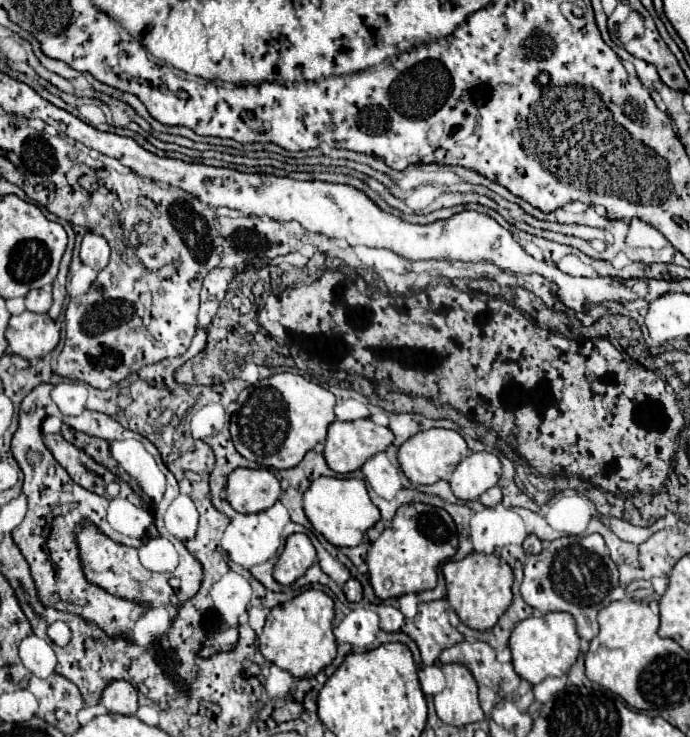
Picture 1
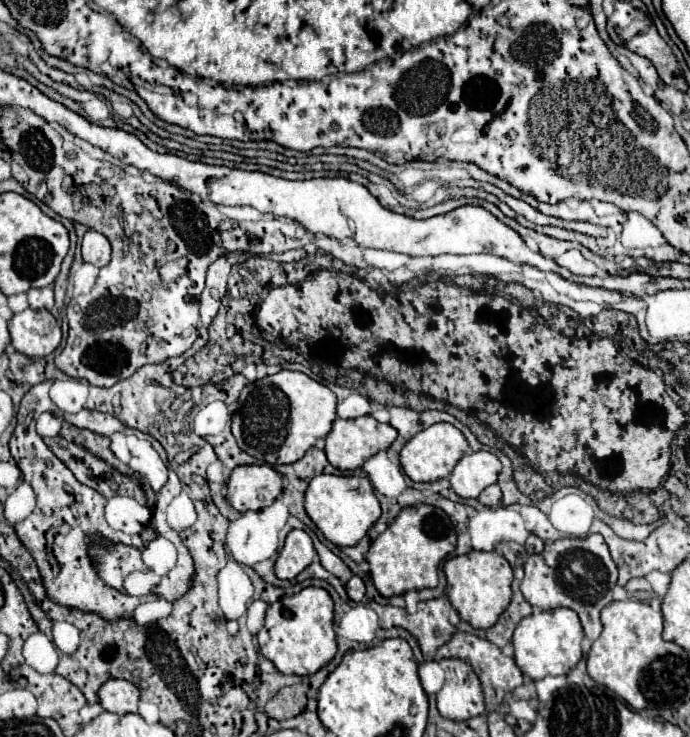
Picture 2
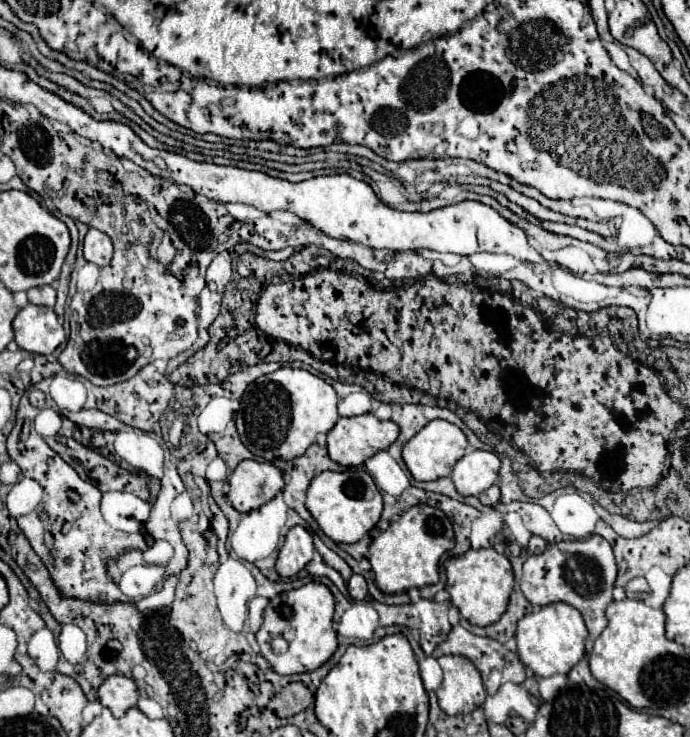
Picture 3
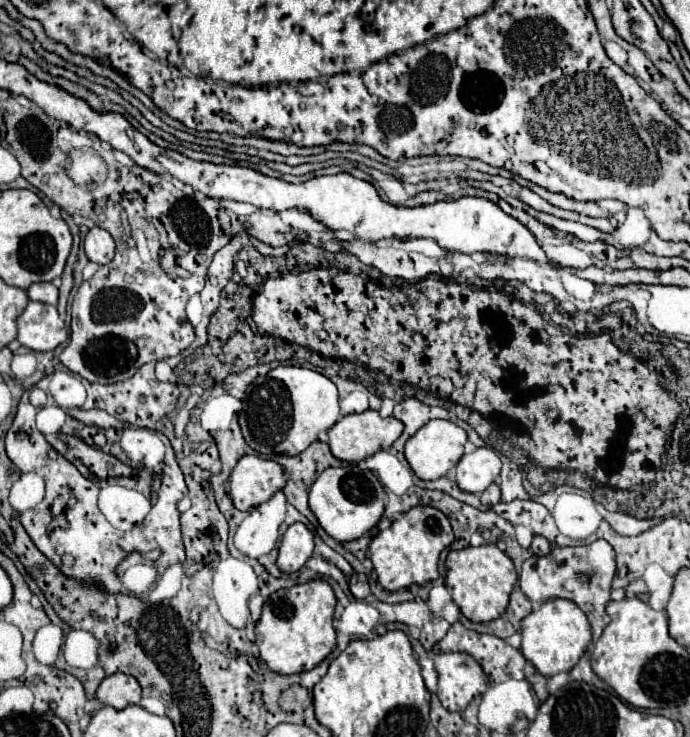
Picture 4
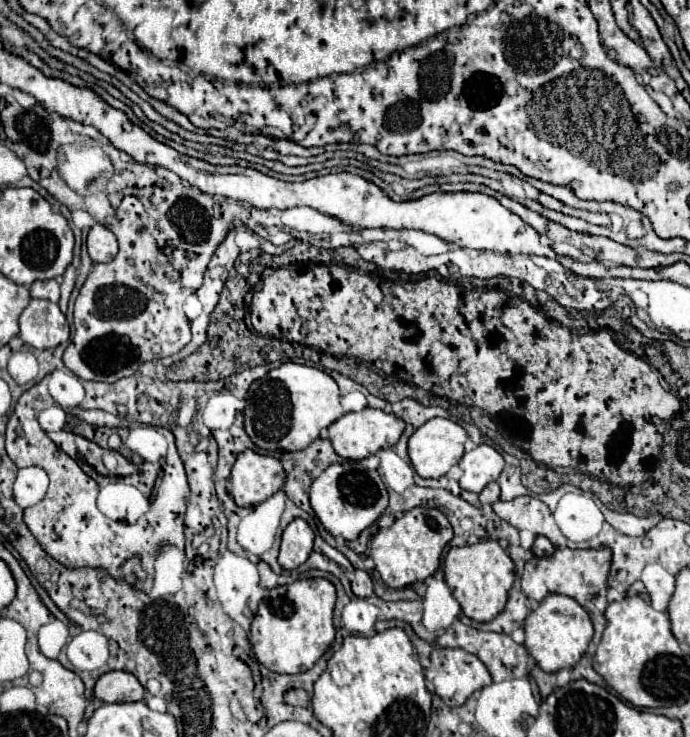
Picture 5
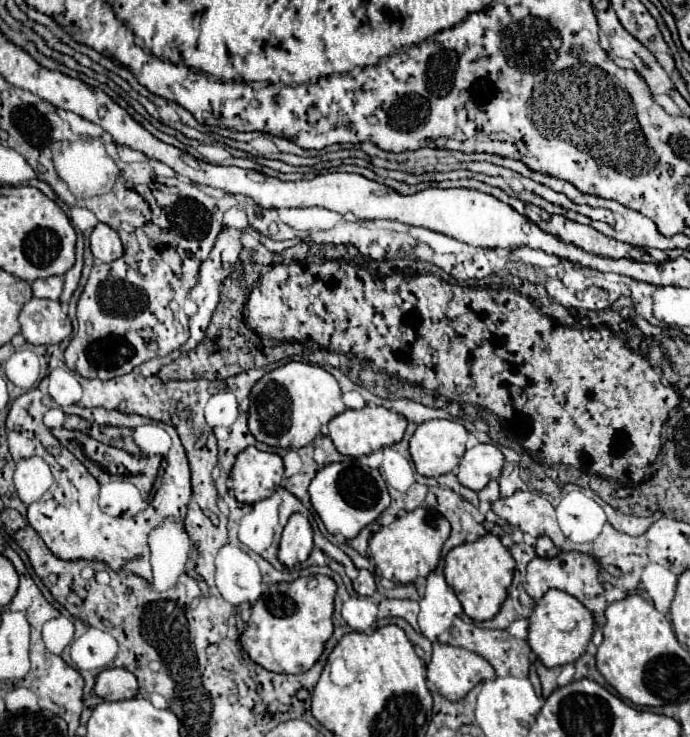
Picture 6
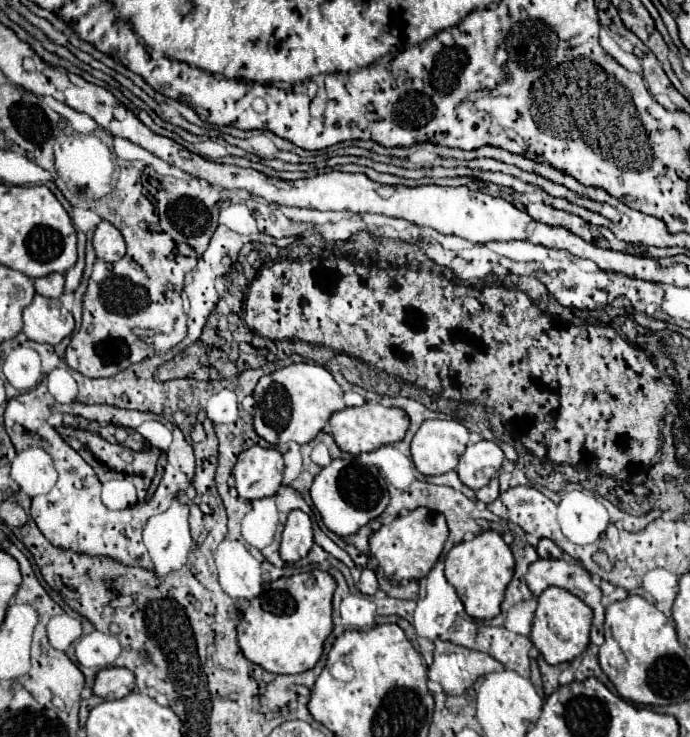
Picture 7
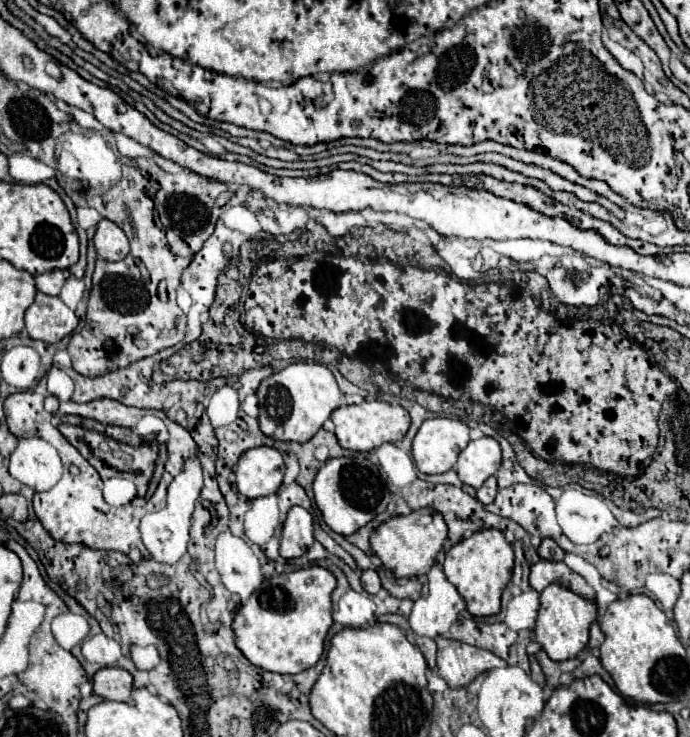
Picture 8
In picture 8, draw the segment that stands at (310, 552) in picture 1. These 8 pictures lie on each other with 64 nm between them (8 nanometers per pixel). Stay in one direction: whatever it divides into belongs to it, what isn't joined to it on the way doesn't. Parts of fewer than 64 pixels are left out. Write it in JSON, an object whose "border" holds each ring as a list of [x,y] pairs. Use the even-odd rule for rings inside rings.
{"border":[[[302,506],[290,508],[286,522],[284,522],[282,538],[280,538],[280,556],[284,558],[302,556],[314,542],[312,530],[314,526],[312,526],[310,512]]]}

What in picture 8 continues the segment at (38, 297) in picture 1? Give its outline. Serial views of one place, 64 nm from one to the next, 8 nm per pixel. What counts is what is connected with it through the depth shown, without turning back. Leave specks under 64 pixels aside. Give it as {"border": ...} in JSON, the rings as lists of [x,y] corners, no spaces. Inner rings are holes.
{"border":[[[50,270],[50,272],[36,276],[36,288],[44,294],[50,294],[50,296],[58,296],[62,282],[64,282],[62,270]]]}

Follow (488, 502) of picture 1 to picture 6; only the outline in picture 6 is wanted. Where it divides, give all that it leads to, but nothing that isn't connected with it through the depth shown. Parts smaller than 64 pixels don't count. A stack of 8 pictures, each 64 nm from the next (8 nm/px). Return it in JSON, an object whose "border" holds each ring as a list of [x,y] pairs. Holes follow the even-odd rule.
{"border":[[[490,480],[480,492],[478,492],[478,498],[480,500],[486,500],[486,502],[494,502],[500,498],[500,492],[498,492],[498,482],[496,480]]]}

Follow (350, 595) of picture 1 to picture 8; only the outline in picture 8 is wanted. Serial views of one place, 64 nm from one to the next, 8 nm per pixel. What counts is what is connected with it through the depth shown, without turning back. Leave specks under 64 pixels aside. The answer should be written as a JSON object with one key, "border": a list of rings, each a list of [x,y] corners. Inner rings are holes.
{"border":[[[364,570],[362,572],[362,586],[368,594],[378,594],[382,584],[380,584],[380,576],[376,570]]]}

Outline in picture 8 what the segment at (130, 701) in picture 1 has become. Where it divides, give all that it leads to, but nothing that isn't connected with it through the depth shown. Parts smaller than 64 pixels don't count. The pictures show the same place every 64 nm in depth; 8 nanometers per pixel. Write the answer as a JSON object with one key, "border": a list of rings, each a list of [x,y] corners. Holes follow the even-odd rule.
{"border":[[[100,668],[94,674],[94,694],[106,700],[128,700],[132,692],[132,676],[124,668]]]}

